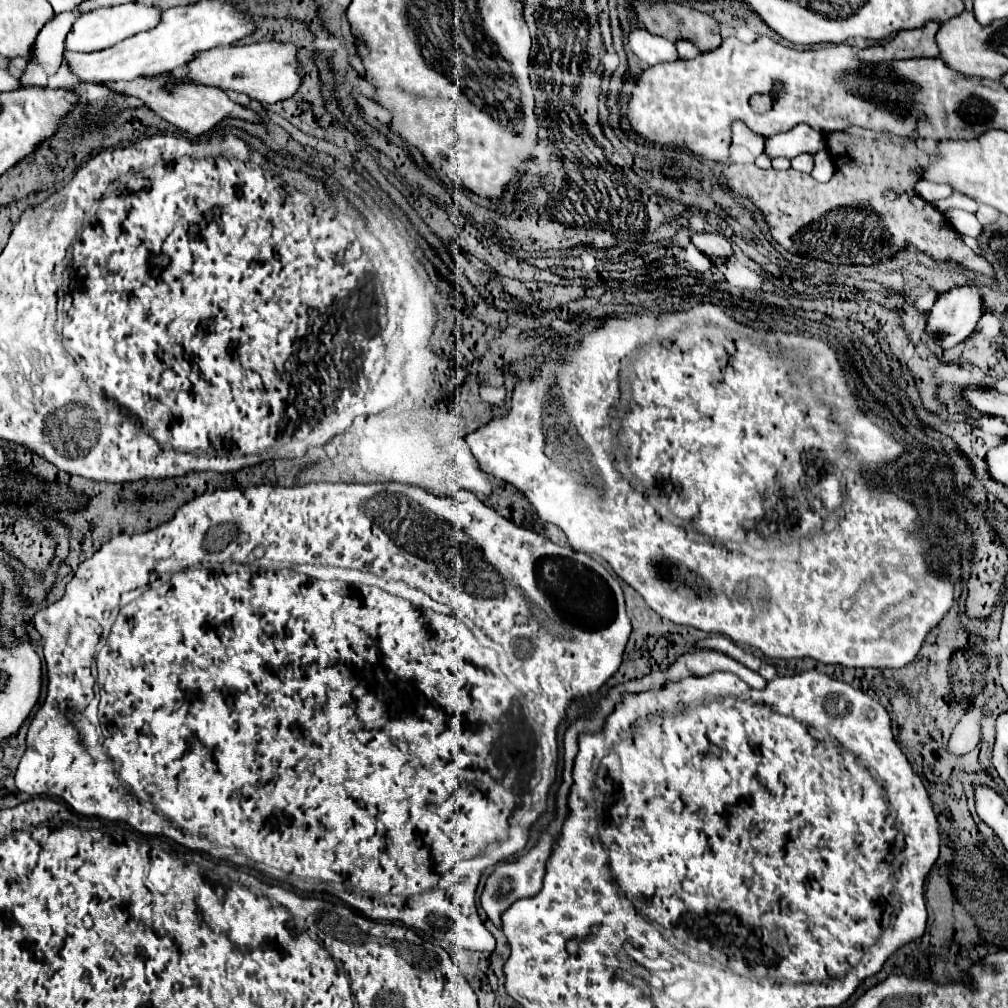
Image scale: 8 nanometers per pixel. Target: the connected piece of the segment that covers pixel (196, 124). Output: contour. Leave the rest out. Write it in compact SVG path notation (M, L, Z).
M160 76L160 78L136 78L132 82L116 82L116 84L108 84L108 86L120 90L122 94L140 98L158 116L162 116L170 124L174 124L180 130L190 132L194 136L202 136L202 134L210 132L218 122L222 122L226 118L240 118L240 120L254 122L254 124L262 124L264 122L258 112L254 112L254 110L250 110L250 108L234 102L232 98L228 98L228 94L224 90L216 90L212 86L184 84L184 86L174 86L172 92L166 92L162 88L164 86L164 76Z

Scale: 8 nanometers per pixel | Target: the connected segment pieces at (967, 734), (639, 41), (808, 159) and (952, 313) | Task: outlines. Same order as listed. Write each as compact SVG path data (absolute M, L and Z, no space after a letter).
M968 710L954 728L946 744L946 752L952 756L964 756L970 750L974 750L980 740L980 720L982 720L980 710Z
M634 28L628 34L628 44L630 50L634 50L634 54L640 58L640 62L644 62L646 66L656 66L660 62L672 62L678 60L678 52L674 42L650 34L646 28Z
M798 154L790 162L792 162L792 168L798 172L812 172L814 168L814 158L810 154Z
M974 286L952 288L942 294L926 316L926 332L942 350L966 340L982 316L982 292Z

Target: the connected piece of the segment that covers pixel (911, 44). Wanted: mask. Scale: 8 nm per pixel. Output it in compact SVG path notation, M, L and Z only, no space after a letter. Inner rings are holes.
M930 22L924 28L902 30L892 40L856 50L862 62L884 62L884 60L908 60L908 58L934 58L938 56L938 46L934 42L938 22Z

